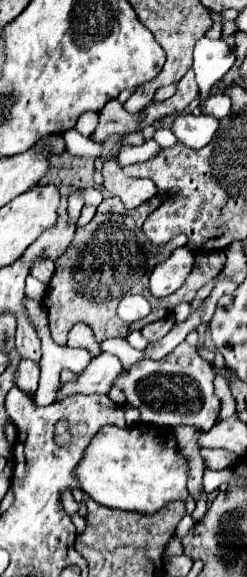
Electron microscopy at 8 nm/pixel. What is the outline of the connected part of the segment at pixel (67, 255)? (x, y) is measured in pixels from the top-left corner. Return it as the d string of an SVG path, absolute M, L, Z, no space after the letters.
M117 197L103 199L95 217L85 227L79 227L75 231L71 245L61 257L55 259L55 275L43 299L47 307L51 337L57 345L67 343L67 333L75 323L87 323L93 329L97 341L125 337L129 327L117 317L115 309L127 293L141 293L147 297L147 301L151 301L151 313L147 315L147 323L167 317L173 307L183 301L193 301L193 297L157 299L149 293L149 275L153 267L161 263L161 249L149 243L141 227L147 219L147 213L161 205L161 201L161 197L153 197L137 209L125 211L123 203Z

